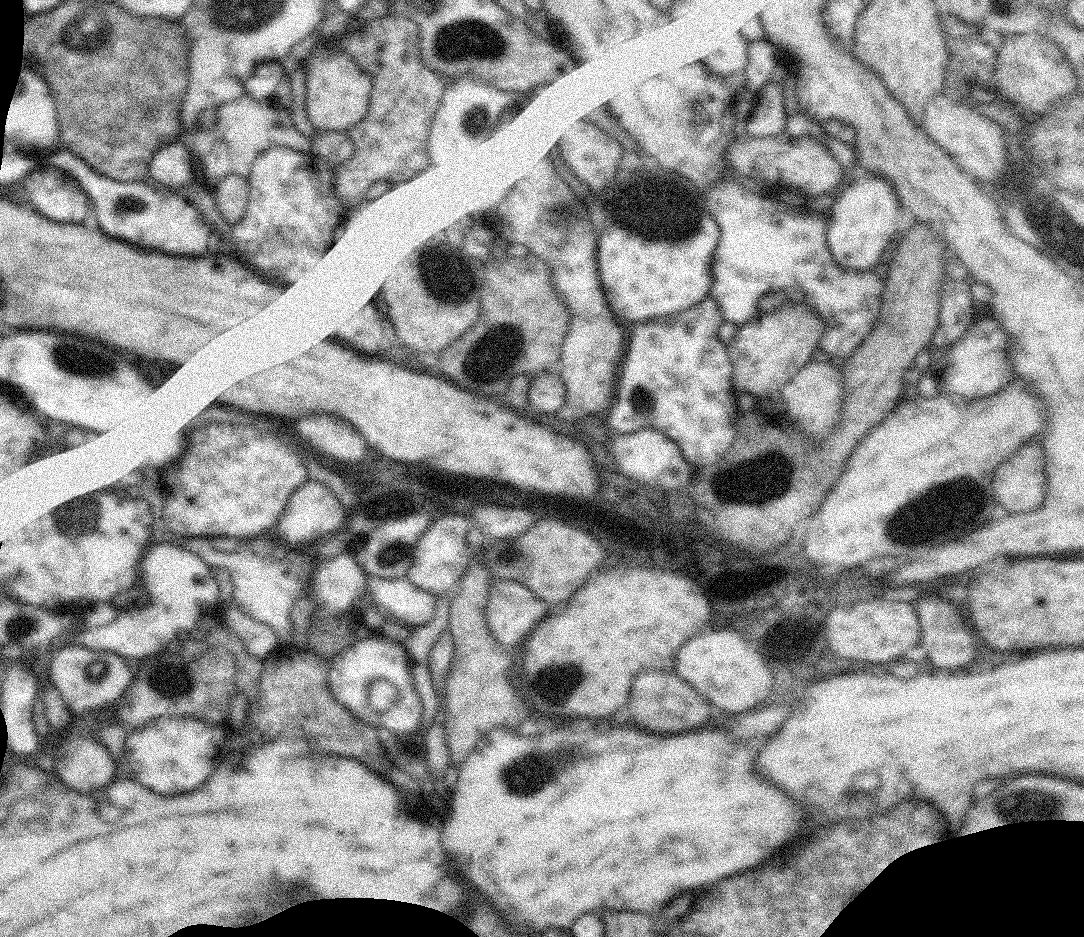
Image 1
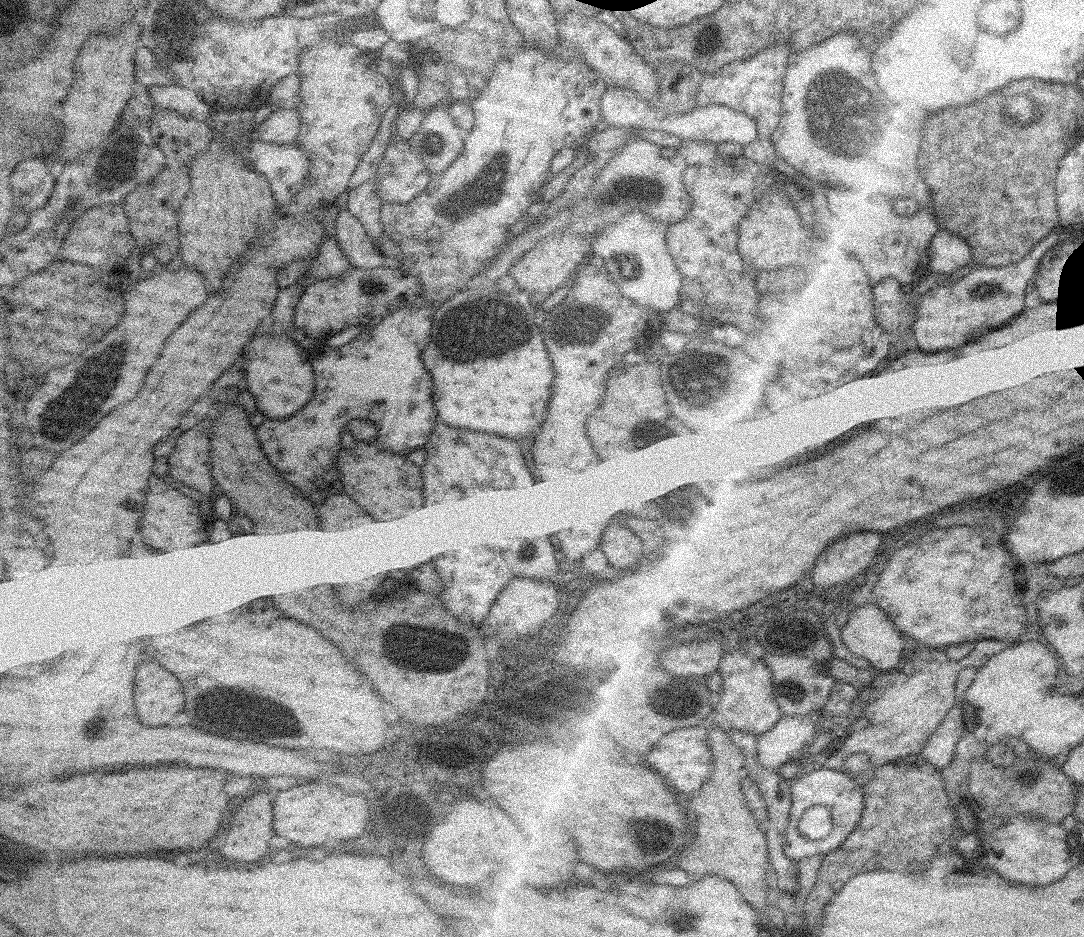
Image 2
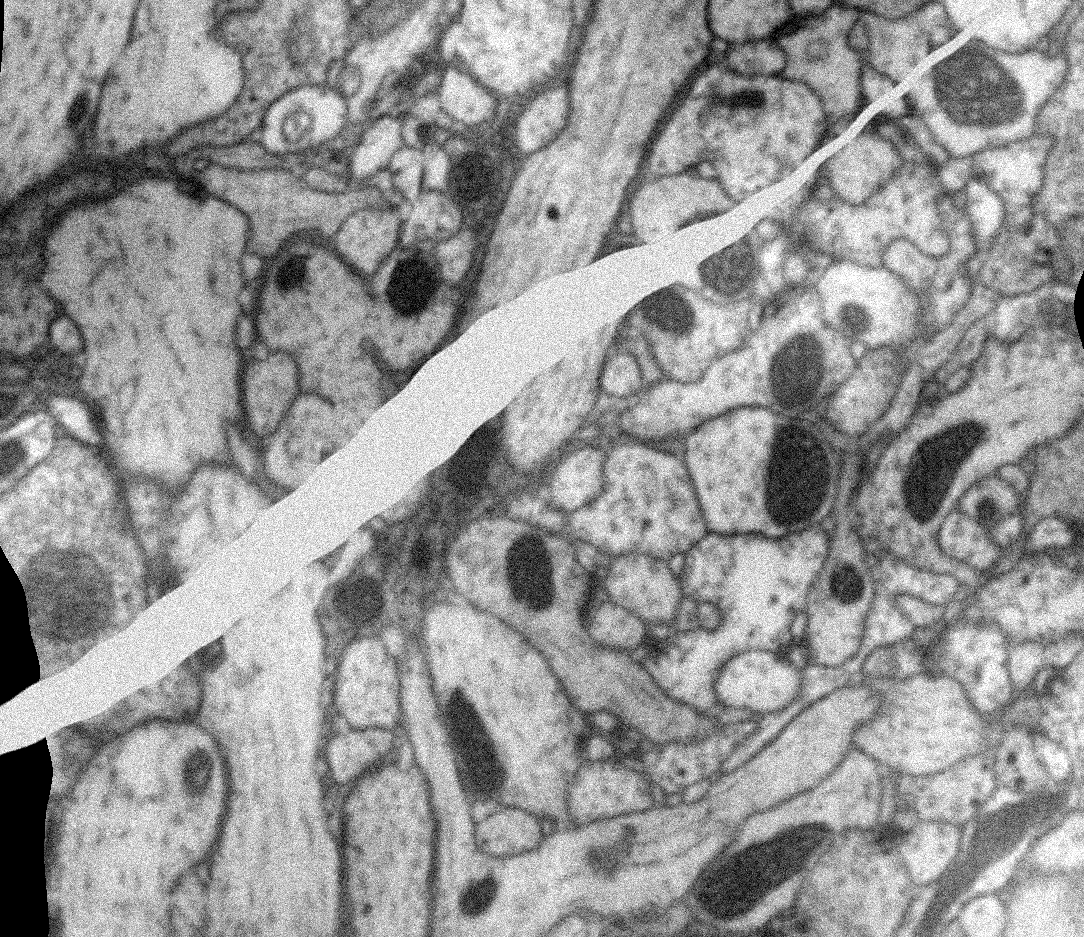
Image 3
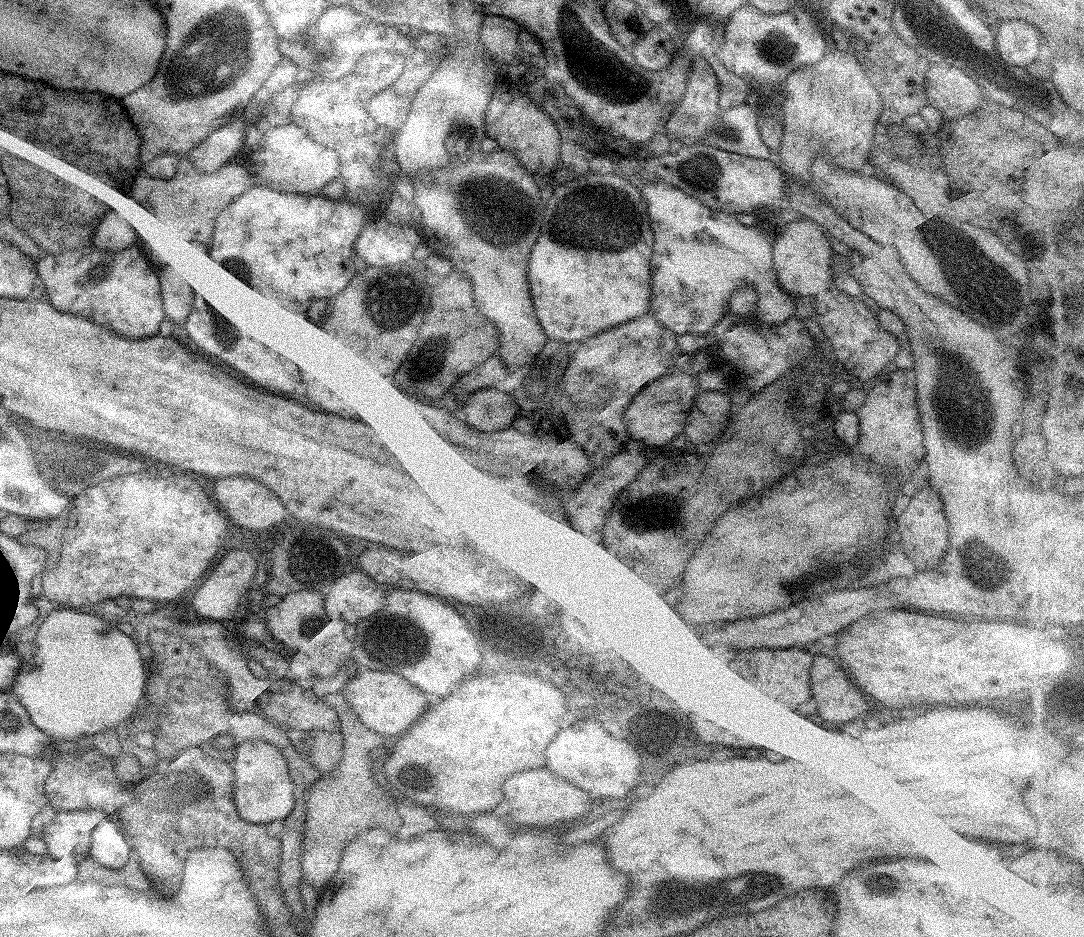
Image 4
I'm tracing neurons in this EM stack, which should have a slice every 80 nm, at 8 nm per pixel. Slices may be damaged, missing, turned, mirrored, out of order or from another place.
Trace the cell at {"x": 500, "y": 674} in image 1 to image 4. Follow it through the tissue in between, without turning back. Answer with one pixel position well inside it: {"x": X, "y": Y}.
{"x": 347, "y": 802}

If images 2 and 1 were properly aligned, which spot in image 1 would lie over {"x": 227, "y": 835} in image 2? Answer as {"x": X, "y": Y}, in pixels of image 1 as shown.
{"x": 964, "y": 639}

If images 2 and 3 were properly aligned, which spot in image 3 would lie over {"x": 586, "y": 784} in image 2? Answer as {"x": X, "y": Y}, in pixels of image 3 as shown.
{"x": 341, "y": 334}

